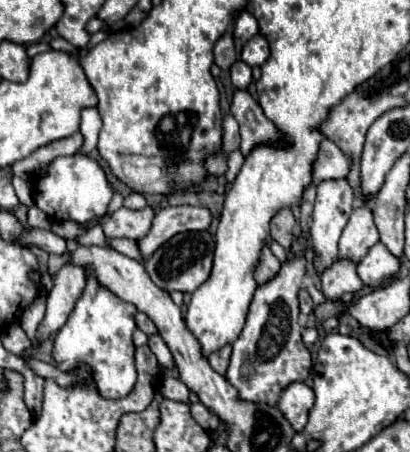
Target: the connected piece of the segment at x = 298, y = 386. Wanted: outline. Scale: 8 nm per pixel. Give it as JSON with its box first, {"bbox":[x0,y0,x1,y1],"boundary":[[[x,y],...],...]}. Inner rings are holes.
{"bbox":[277,382,315,432],"boundary":[[[293,382],[283,390],[277,406],[285,414],[285,418],[291,422],[291,426],[297,432],[301,432],[307,424],[313,404],[315,404],[313,390],[305,382]]]}

